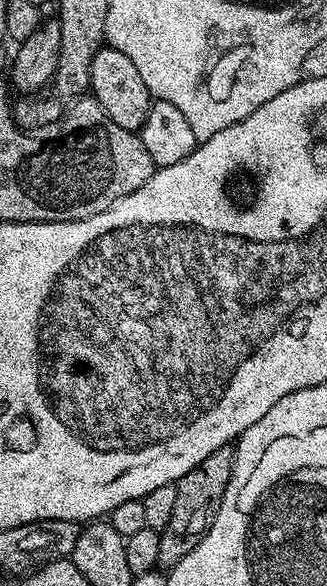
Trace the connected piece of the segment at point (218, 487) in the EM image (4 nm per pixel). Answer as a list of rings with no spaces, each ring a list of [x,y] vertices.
[[[231,446],[214,449],[206,461],[198,461],[190,473],[176,480],[176,504],[173,506],[173,516],[170,525],[160,534],[158,565],[171,569],[186,553],[190,553],[197,540],[208,531],[217,511],[222,505],[222,497],[226,497],[226,489],[230,485],[230,477],[234,473],[236,452]]]

